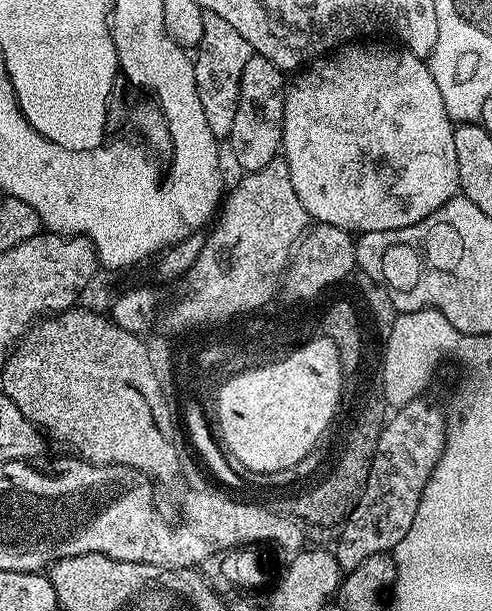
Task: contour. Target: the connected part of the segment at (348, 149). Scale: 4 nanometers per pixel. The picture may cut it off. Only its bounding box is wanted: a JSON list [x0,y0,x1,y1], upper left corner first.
[282,43,460,235]

